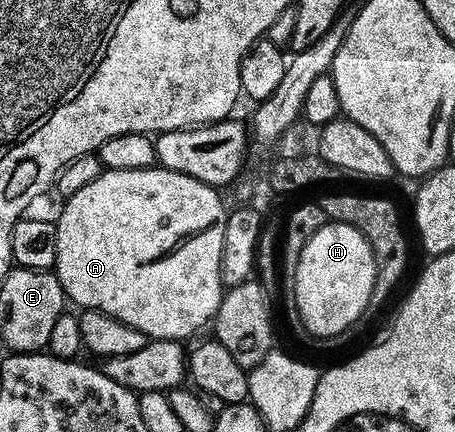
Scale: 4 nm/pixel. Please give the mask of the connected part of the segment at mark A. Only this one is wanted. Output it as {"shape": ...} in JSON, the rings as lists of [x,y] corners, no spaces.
{"shape":[[[161,166],[140,169],[112,169],[103,170],[84,190],[76,190],[76,194],[65,197],[62,213],[56,216],[56,262],[53,271],[58,277],[67,301],[79,304],[79,309],[103,312],[115,316],[120,322],[140,330],[150,340],[177,340],[185,341],[185,336],[198,332],[202,327],[209,325],[218,314],[218,307],[224,295],[222,283],[222,251],[224,230],[228,208],[222,205],[223,193],[210,184],[200,182],[188,174],[173,172]]]}

